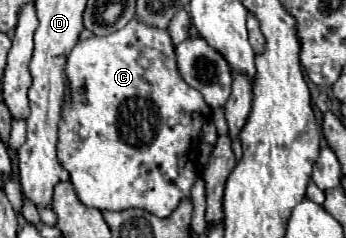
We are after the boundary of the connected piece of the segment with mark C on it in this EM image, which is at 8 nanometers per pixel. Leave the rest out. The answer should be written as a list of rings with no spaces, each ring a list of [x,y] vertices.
[[[133,18],[125,28],[109,36],[79,40],[63,72],[69,92],[67,104],[61,108],[57,150],[79,200],[99,210],[141,208],[159,218],[171,216],[179,202],[189,198],[191,186],[199,176],[195,166],[199,132],[209,120],[211,108],[202,95],[181,78],[169,32]]]

